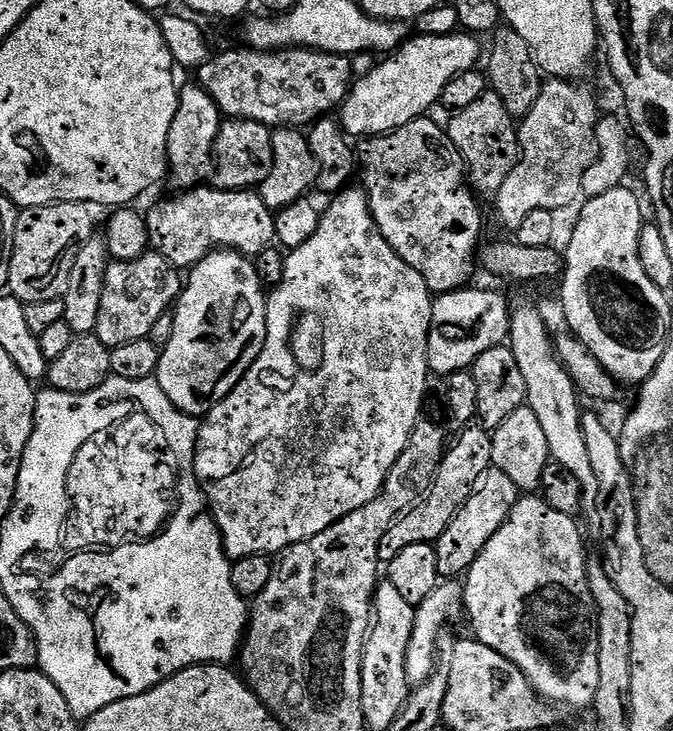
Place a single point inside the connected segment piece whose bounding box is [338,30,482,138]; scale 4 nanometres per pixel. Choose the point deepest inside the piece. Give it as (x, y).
(410, 81)

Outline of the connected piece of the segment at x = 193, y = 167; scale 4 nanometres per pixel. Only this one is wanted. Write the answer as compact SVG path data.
M192 82L180 88L178 111L167 135L168 180L176 190L199 187L213 177L211 155L221 123L220 108L199 83Z

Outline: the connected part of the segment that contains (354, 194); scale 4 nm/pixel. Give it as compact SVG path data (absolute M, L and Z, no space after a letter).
M349 186L343 189L339 194L333 195L331 200L332 205L330 205L328 209L326 207L323 209L320 221L318 222L318 230L314 230L314 235L310 237L310 242L302 242L302 246L291 249L284 257L284 277L279 285L271 289L270 295L267 297L266 342L262 346L262 354L258 354L258 358L250 366L250 370L246 370L246 374L234 386L232 393L229 394L225 400L218 402L213 408L208 409L200 425L200 437L197 440L196 463L194 465L196 481L200 483L200 488L204 491L204 496L212 507L212 517L216 520L217 526L220 527L220 536L224 540L224 552L231 561L237 560L238 558L246 558L246 554L279 554L284 548L289 548L298 542L314 538L314 534L322 534L322 530L334 526L334 522L346 518L346 514L350 514L354 510L366 506L366 502L374 502L374 498L383 492L384 483L390 474L390 470L394 466L394 462L398 462L398 458L406 450L414 426L422 419L420 407L424 404L424 391L428 388L428 351L430 351L428 336L432 333L434 327L434 300L432 304L434 293L432 289L428 287L428 283L422 278L422 274L418 270L414 270L410 267L390 246L390 242L386 242L386 238L382 238L382 234L378 230L378 226L372 217L367 194L362 187Z

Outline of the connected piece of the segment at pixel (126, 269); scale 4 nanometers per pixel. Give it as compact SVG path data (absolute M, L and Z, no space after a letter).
M149 250L133 260L112 260L105 270L95 336L109 350L122 346L122 342L147 340L154 322L169 313L181 291L181 273L165 256L155 250Z

